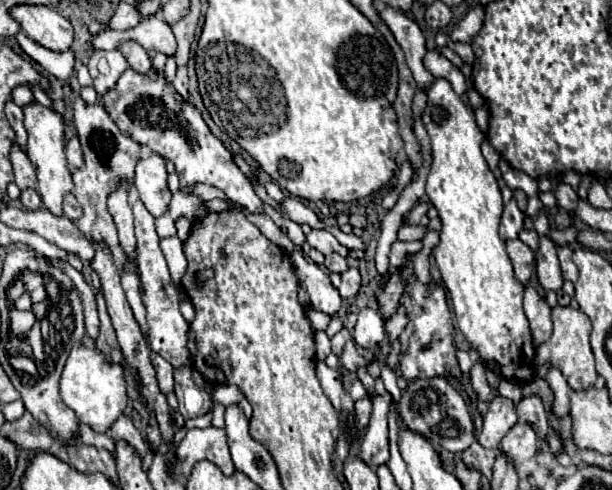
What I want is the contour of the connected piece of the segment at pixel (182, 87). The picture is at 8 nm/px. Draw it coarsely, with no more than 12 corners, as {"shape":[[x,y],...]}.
{"shape":[[178,66],[174,88],[184,98],[188,96],[186,66]]}

